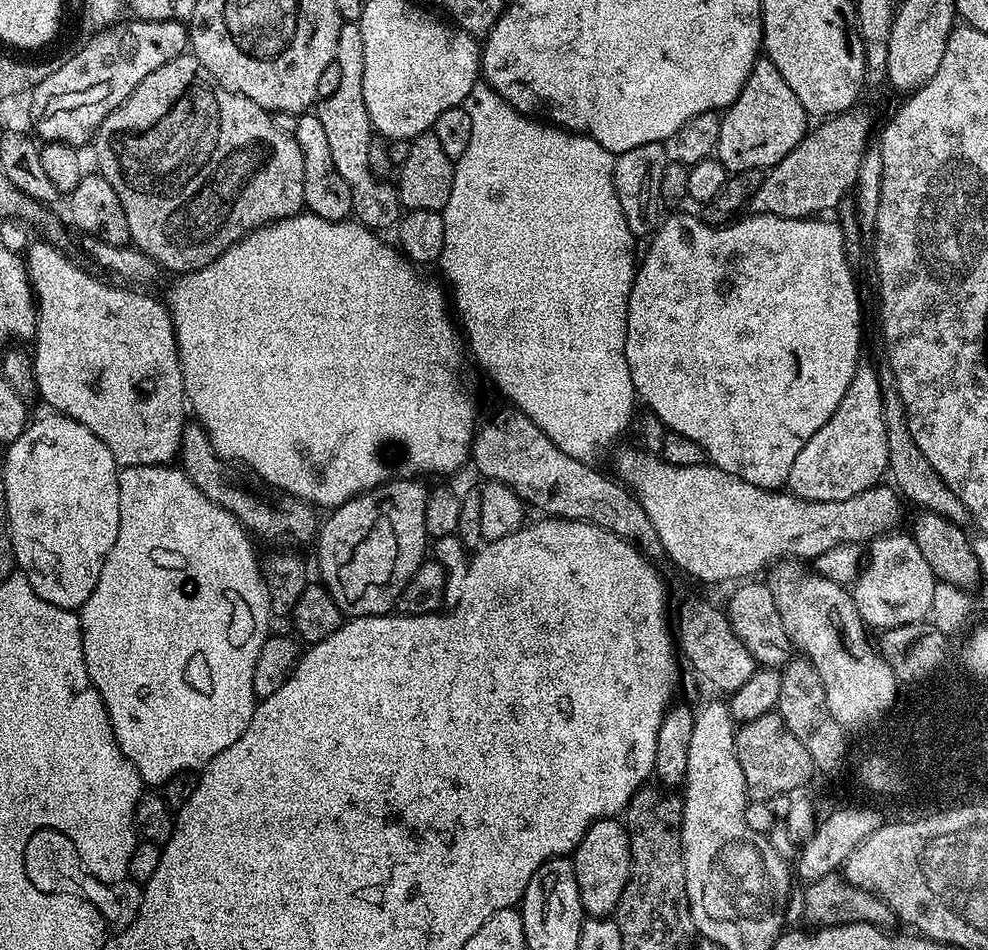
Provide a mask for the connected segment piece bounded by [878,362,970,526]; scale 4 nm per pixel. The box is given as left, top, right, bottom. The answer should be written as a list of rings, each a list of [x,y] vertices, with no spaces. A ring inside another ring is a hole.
[[[886,362],[879,365],[880,385],[882,386],[882,406],[884,407],[884,421],[886,422],[886,438],[888,439],[888,470],[892,476],[891,483],[905,501],[913,500],[919,509],[934,514],[942,514],[942,518],[950,518],[950,522],[964,526],[969,523],[970,517],[962,498],[946,486],[942,474],[930,466],[926,454],[918,450],[918,442],[910,434],[910,426],[906,418],[906,410],[902,402],[902,394],[898,394],[898,382],[894,378],[894,370]]]

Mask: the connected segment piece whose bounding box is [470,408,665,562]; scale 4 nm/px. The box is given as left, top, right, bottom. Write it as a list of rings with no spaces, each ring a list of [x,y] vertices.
[[[509,409],[500,413],[492,422],[477,429],[472,442],[470,460],[472,466],[484,475],[485,479],[497,480],[510,485],[518,493],[520,499],[529,507],[536,507],[545,515],[567,520],[584,520],[598,525],[600,528],[622,537],[627,543],[633,543],[648,560],[660,562],[665,559],[662,540],[646,515],[646,510],[638,502],[635,495],[619,481],[608,480],[597,467],[582,463],[555,446],[553,440],[537,426],[534,421],[519,409]]]

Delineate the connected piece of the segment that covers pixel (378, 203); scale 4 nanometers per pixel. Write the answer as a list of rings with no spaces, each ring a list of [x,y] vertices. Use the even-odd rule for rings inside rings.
[[[341,23],[335,62],[342,74],[339,77],[338,90],[319,101],[314,115],[326,129],[326,139],[330,141],[330,154],[334,158],[338,174],[342,174],[346,186],[350,186],[355,219],[365,228],[391,229],[400,222],[402,205],[397,185],[385,182],[370,170],[369,151],[370,142],[374,139],[374,129],[366,114],[366,98],[362,98],[362,70],[366,66],[366,49],[362,47],[359,23]]]

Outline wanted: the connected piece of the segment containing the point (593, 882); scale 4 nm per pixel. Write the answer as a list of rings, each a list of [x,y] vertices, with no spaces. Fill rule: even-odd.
[[[616,818],[596,820],[586,830],[571,861],[574,874],[578,878],[578,894],[582,898],[585,913],[592,918],[611,917],[622,898],[622,890],[626,890],[626,882],[630,878],[632,855],[628,829]]]

